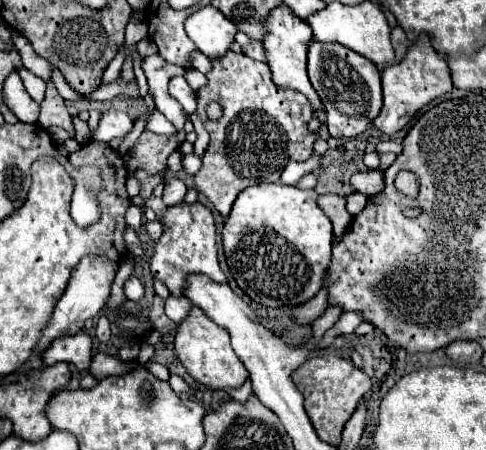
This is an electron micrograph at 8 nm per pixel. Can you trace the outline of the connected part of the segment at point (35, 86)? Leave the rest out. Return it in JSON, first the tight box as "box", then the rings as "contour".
{"box":[19,68,45,104],"contour":[[[21,68],[21,70],[19,70],[19,76],[21,76],[23,84],[25,84],[27,94],[29,94],[35,102],[41,104],[43,98],[45,98],[45,80],[39,78],[39,76],[35,76],[35,74],[29,72],[27,68]]]}

